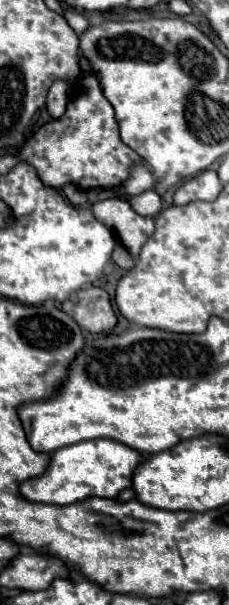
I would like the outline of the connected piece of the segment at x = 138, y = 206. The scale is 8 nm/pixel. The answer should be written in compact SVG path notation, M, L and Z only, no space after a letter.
M150 189L146 193L140 193L136 197L130 197L130 203L132 203L132 209L136 213L140 213L142 217L150 217L150 219L154 219L162 211L160 195L154 189Z

